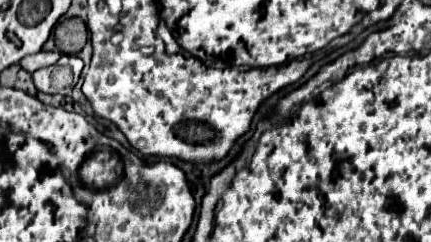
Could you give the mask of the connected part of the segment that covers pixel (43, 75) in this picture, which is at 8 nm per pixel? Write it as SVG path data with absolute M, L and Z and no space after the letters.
M61 54L57 64L35 70L33 82L39 92L67 96L67 94L71 94L77 78L81 76L81 70L83 70L83 60L79 56Z

